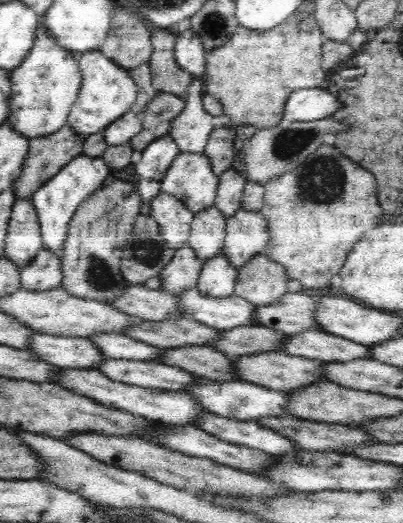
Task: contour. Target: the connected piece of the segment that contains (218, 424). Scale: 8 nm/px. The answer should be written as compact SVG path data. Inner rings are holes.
M210 412L202 414L197 425L220 440L261 449L274 456L292 450L296 452L302 450L287 437L282 437L279 433L258 425L257 421L240 421Z

